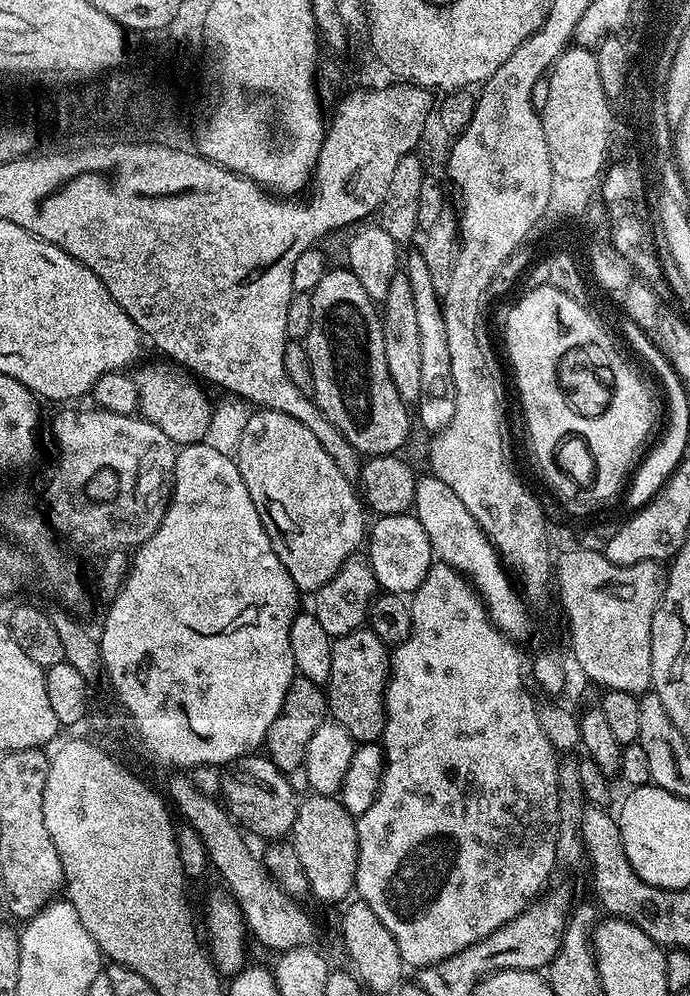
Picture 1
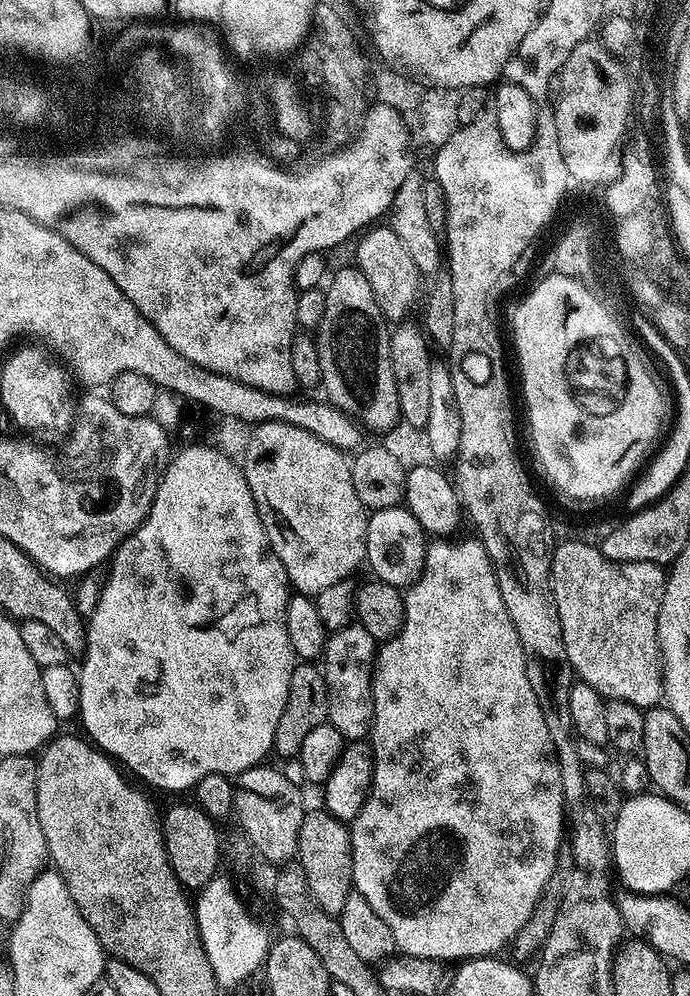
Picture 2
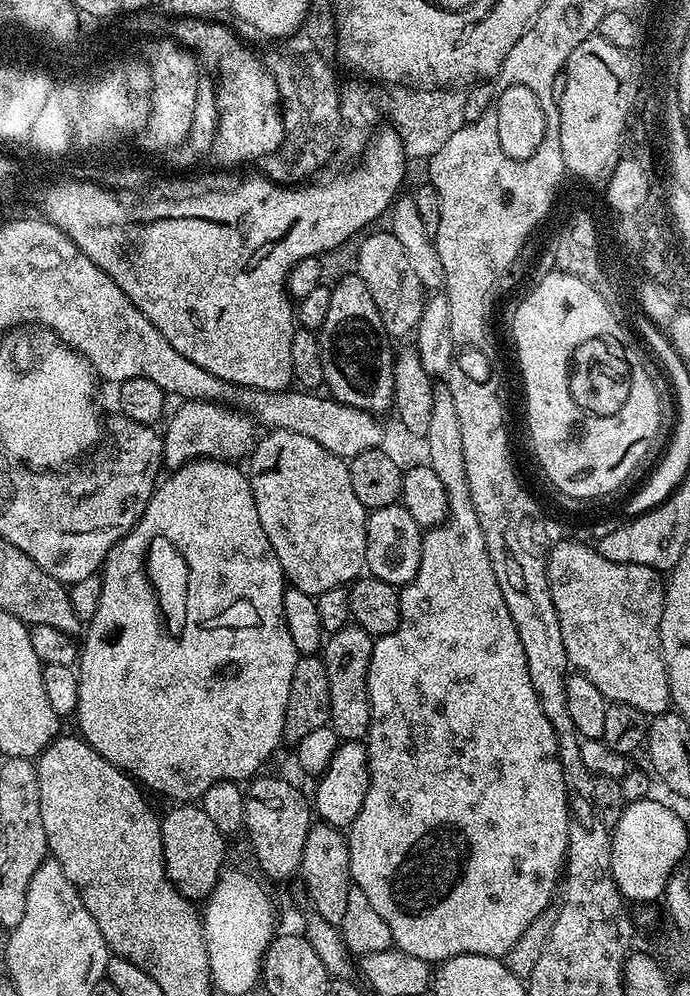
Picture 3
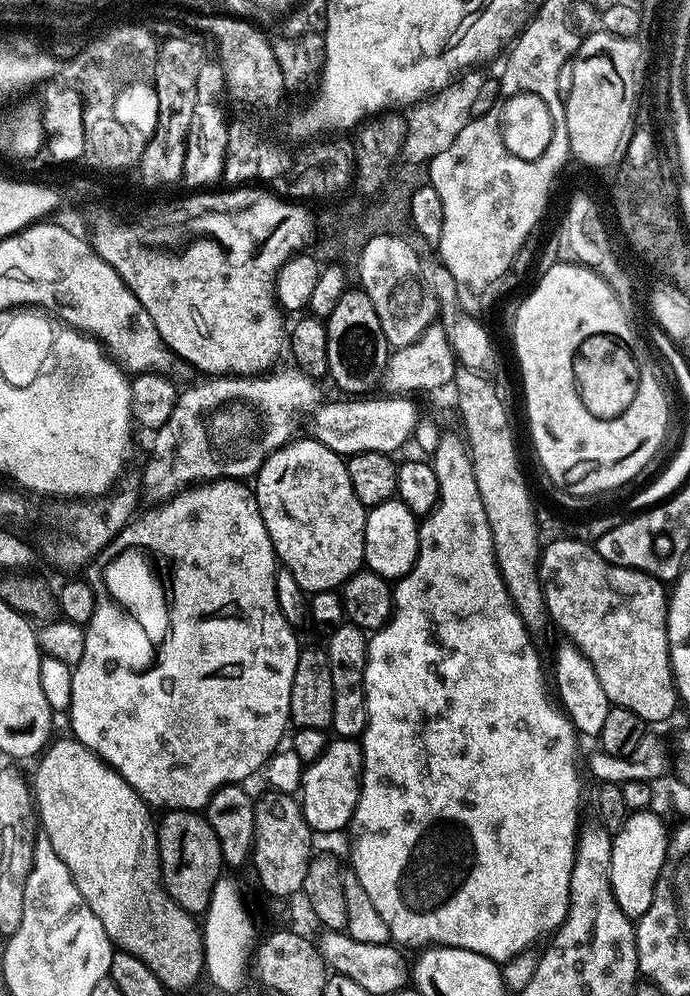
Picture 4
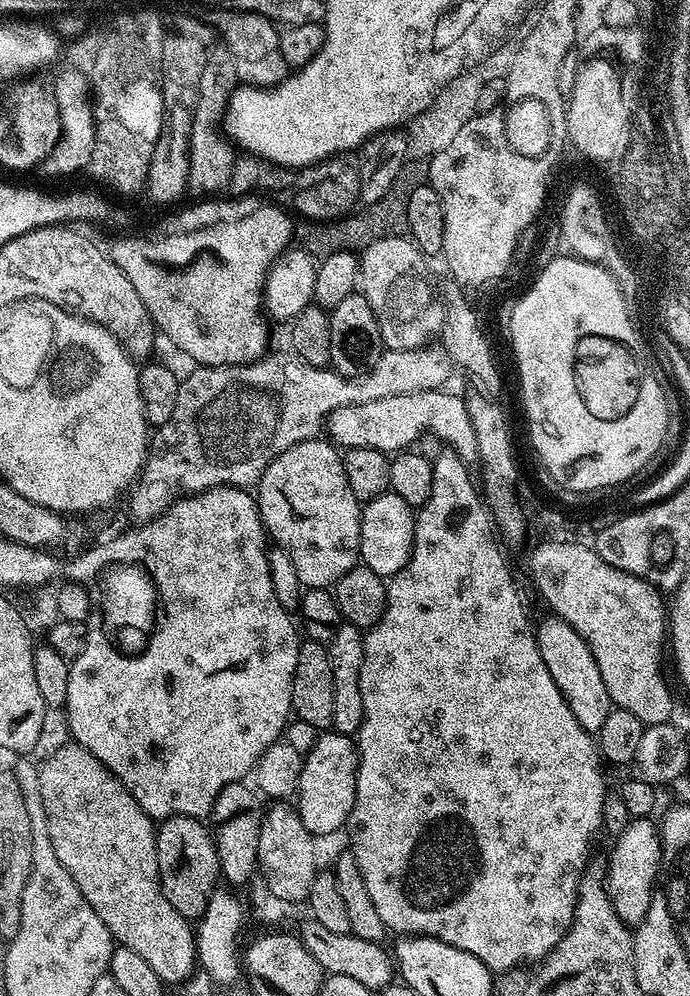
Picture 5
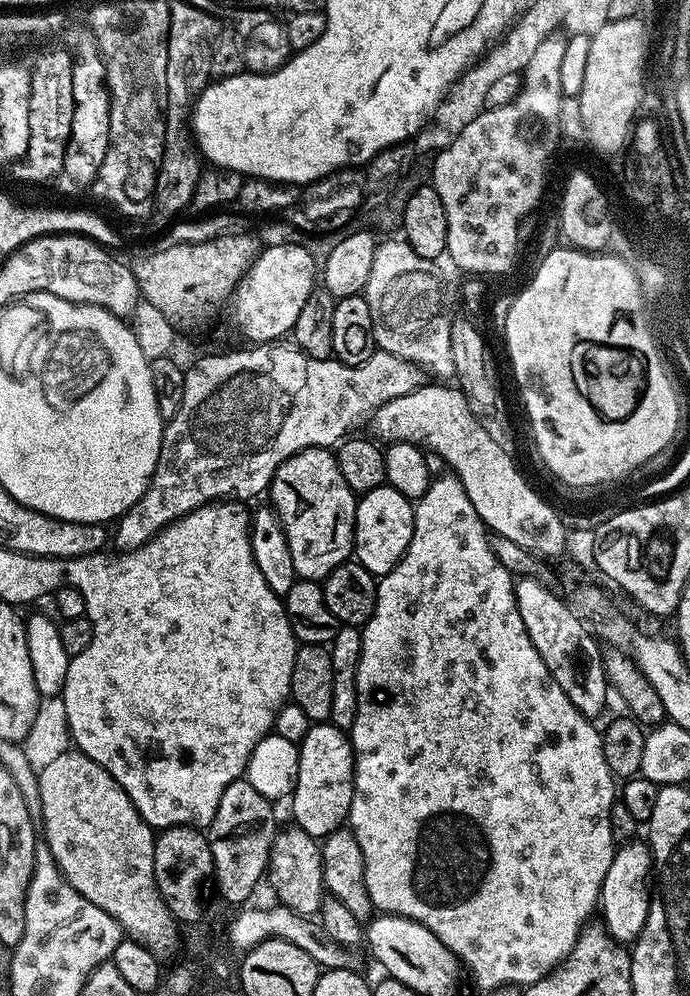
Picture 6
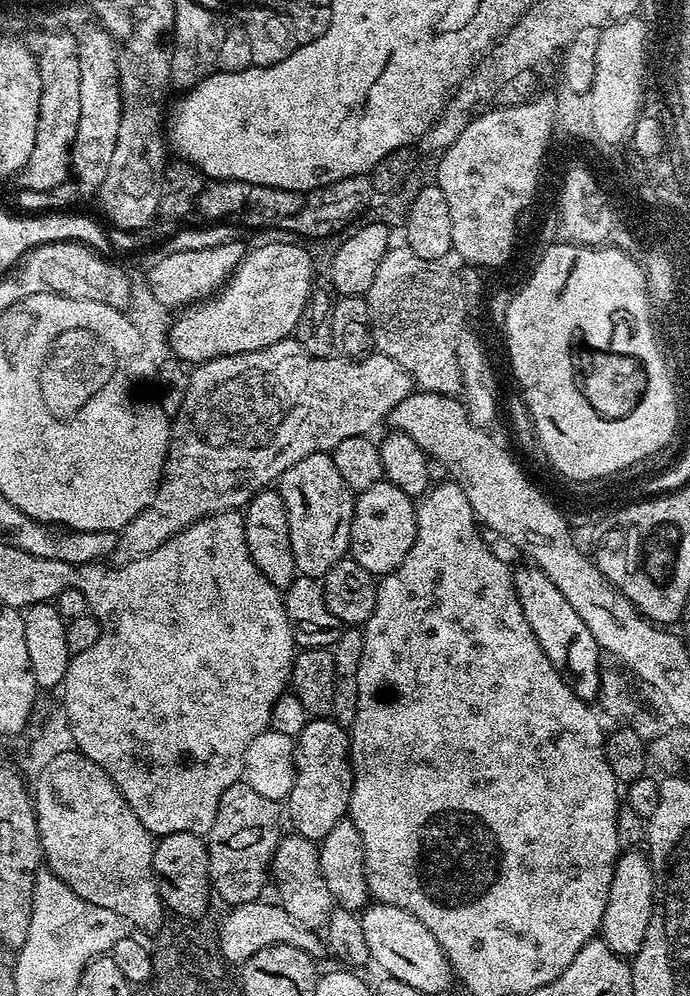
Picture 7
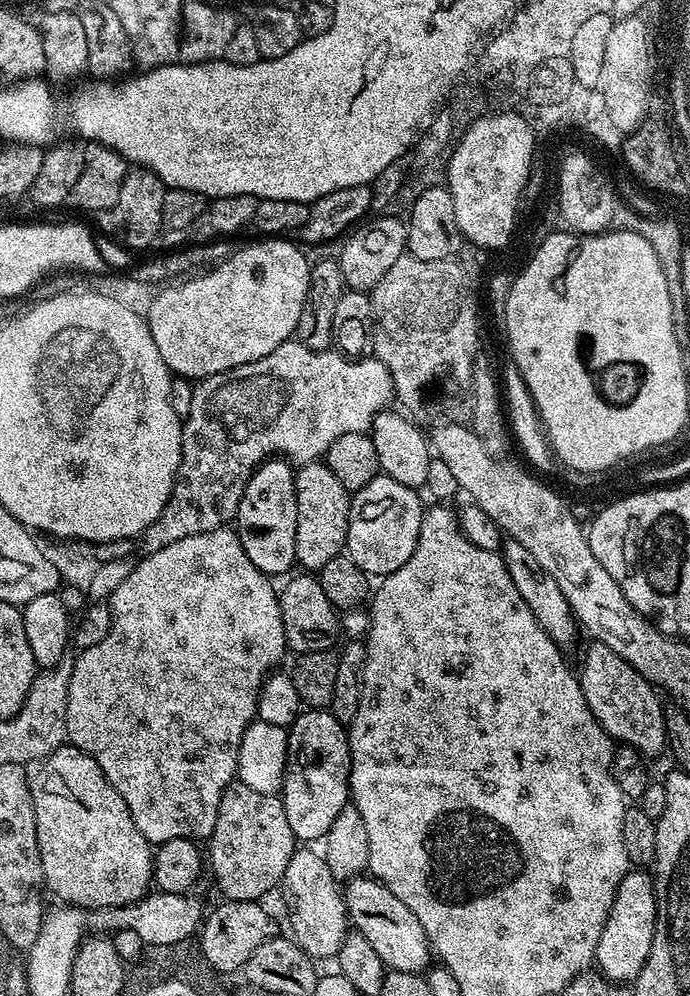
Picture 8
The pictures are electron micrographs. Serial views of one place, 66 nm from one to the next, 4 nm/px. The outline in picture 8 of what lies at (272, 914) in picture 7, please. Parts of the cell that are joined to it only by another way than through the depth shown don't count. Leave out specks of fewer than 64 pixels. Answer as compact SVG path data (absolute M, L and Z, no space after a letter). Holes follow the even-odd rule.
M225 899L212 913L203 917L202 927L198 932L201 954L209 967L219 974L236 974L240 967L262 946L264 940L273 935L272 916L263 908L263 903L254 900Z

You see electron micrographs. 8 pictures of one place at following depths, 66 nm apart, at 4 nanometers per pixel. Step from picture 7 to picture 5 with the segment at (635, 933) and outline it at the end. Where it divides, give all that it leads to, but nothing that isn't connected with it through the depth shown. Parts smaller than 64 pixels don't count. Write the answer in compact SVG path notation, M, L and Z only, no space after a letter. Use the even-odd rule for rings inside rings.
M636 818L621 836L615 837L612 848L612 864L606 868L608 896L612 900L618 918L629 926L639 926L652 901L652 889L662 868L660 859L660 833L648 818Z

